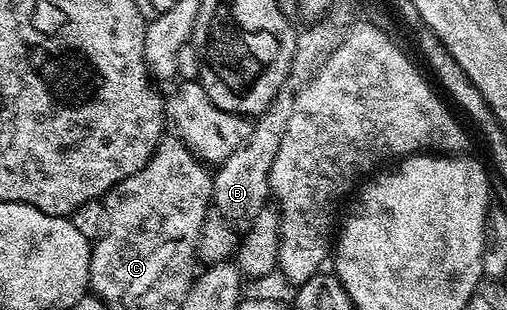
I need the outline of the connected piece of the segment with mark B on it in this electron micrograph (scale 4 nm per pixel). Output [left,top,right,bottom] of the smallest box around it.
[196,23,338,265]

